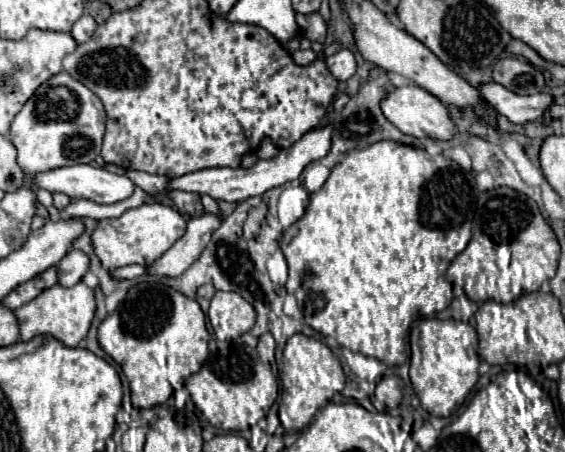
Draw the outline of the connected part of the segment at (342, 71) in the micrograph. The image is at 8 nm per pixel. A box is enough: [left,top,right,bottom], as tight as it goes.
[324,50,356,82]

